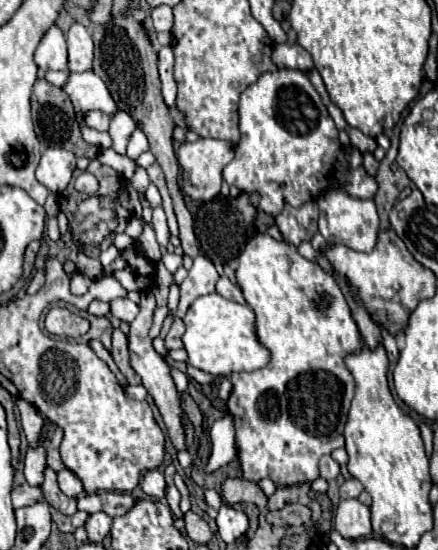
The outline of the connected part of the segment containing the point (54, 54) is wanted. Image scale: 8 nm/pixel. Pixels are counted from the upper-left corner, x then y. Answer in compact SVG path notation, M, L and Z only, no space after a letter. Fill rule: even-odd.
M52 25L44 33L44 37L42 37L42 41L40 41L40 45L38 45L36 53L34 53L34 63L44 71L48 71L48 69L66 71L68 69L66 37L56 25Z

